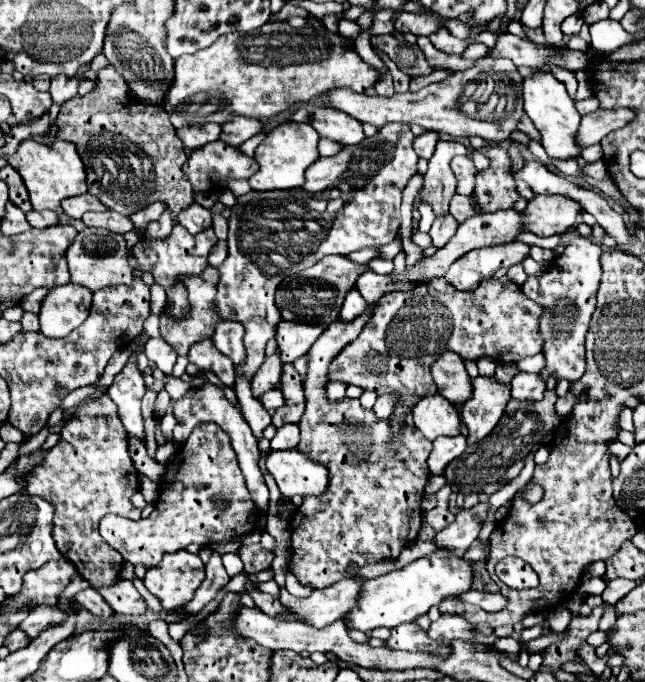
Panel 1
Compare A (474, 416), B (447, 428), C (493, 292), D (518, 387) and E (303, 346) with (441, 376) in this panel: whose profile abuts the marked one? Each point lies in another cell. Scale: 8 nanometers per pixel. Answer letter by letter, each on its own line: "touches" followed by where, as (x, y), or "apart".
A: touches (471, 394)
B: touches (448, 399)
C: touches (436, 359)
D: apart
E: apart

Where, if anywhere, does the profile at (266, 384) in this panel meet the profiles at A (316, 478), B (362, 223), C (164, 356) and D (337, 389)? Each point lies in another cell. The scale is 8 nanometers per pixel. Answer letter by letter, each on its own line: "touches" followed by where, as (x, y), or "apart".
A: apart
B: touches (259, 368)
C: apart
D: apart

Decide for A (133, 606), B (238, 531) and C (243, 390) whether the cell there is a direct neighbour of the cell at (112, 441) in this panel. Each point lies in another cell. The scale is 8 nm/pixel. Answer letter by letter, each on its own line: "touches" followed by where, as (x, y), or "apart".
A: touches (108, 585)
B: touches (105, 540)
C: apart

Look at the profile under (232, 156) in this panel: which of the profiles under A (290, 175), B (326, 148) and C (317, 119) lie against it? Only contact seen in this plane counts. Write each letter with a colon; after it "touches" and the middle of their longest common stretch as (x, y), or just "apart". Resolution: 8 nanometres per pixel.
A: touches (258, 167)
B: apart
C: apart

